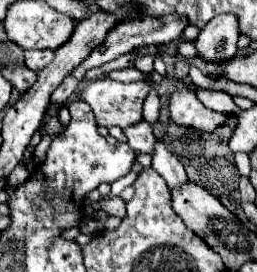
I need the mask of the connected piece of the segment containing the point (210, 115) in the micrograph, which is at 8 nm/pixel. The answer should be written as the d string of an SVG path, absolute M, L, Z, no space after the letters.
M186 87L176 89L170 95L170 117L178 125L208 131L208 133L212 133L212 129L220 127L228 119L228 115L220 115L216 111L206 109L198 101L198 97Z

